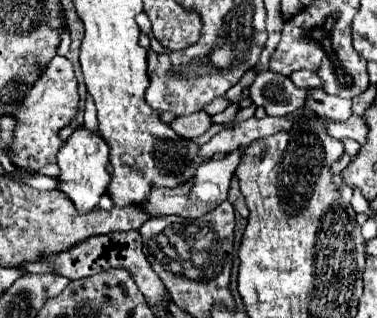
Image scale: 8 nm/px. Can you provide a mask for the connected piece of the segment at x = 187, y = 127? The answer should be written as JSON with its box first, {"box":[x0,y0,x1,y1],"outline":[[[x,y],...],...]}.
{"box":[172,110,212,138],"outline":[[[204,110],[188,114],[188,116],[178,116],[172,122],[174,130],[182,136],[182,138],[198,138],[202,134],[206,134],[212,126],[212,116]]]}

